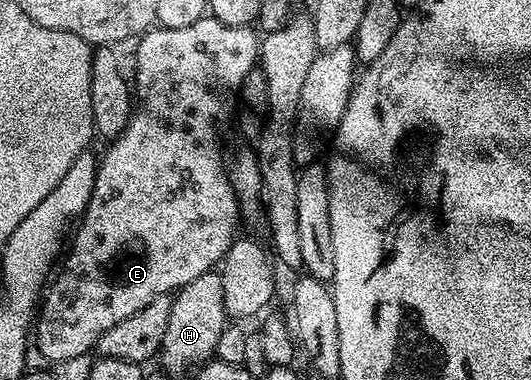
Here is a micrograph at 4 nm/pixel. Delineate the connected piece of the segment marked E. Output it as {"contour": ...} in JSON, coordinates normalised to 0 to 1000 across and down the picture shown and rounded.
{"contour":[[[388,42],[384,47],[377,47],[375,53],[367,53],[367,63],[352,63],[352,74],[315,74],[313,68],[303,68],[301,74],[282,74],[273,82],[271,89],[264,92],[256,103],[254,118],[258,118],[258,134],[250,142],[250,195],[247,184],[247,216],[254,229],[254,287],[250,303],[243,311],[243,324],[239,326],[239,337],[232,337],[232,347],[226,358],[217,366],[211,366],[203,376],[205,384],[198,395],[198,408],[192,403],[188,408],[185,432],[183,432],[183,461],[179,463],[179,495],[171,505],[171,526],[166,537],[160,539],[160,561],[151,566],[149,582],[141,595],[141,613],[136,618],[137,626],[137,650],[128,650],[126,676],[121,682],[122,703],[115,711],[115,724],[109,726],[107,734],[102,729],[98,734],[96,750],[83,766],[81,792],[73,805],[73,834],[66,847],[66,900],[70,889],[70,905],[66,905],[68,918],[77,926],[81,939],[87,947],[87,955],[105,958],[115,950],[130,947],[134,939],[141,937],[156,937],[158,932],[169,929],[181,913],[185,895],[194,884],[194,874],[202,874],[202,863],[217,863],[217,853],[224,853],[230,842],[239,842],[239,832],[254,832],[254,821],[262,821],[269,811],[277,811],[277,800],[284,800],[298,784],[299,779],[307,779],[309,774],[324,776],[328,768],[335,763],[343,763],[347,753],[352,747],[360,747],[360,737],[367,737],[375,726],[382,726],[384,721],[395,718],[414,692],[416,682],[422,679],[424,666],[431,661],[431,645],[443,632],[443,618],[448,613],[446,605],[446,563],[450,566],[450,534],[446,529],[446,518],[443,516],[443,505],[439,503],[439,489],[431,482],[431,463],[427,455],[427,426],[426,418],[416,418],[416,374],[409,361],[416,353],[416,321],[424,321],[431,311],[431,297],[441,297],[443,271],[450,258],[450,239],[454,234],[454,224],[458,221],[458,211],[465,200],[465,189],[473,189],[488,163],[488,89],[482,76],[475,66],[454,68],[454,71],[431,71],[420,66],[414,53],[403,47],[399,42]]]}

